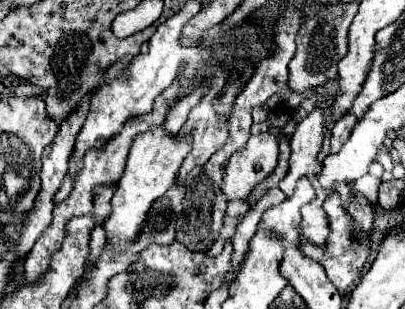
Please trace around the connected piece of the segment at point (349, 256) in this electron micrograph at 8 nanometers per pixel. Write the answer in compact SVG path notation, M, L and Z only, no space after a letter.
M333 193L327 197L323 209L329 217L329 241L327 241L327 249L317 249L315 245L309 245L309 243L303 243L301 249L307 257L315 259L317 263L321 263L325 267L325 273L335 287L339 291L346 290L361 273L361 267L365 263L365 259L369 257L369 239L363 239L363 243L359 243L359 247L355 247L355 243L351 243L351 219L347 219L343 207L341 207L341 197L339 193Z

